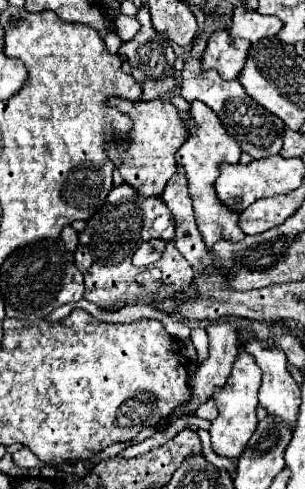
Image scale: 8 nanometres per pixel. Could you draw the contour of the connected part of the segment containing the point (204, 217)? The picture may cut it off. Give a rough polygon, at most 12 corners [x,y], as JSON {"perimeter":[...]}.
{"perimeter":[[191,103],[189,139],[175,159],[187,171],[207,249],[243,241],[237,211],[215,195],[221,165],[241,149],[219,117]]}

